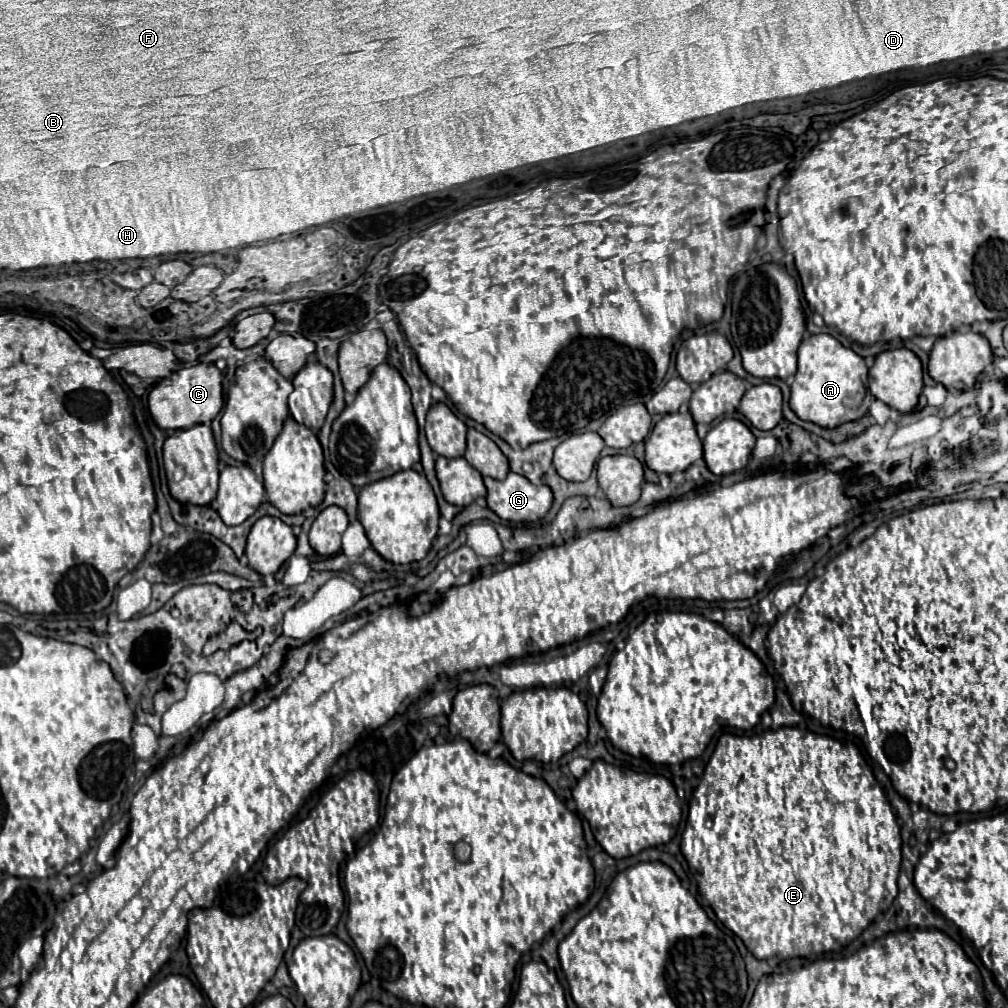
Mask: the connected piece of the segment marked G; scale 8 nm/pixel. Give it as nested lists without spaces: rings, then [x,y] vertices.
[[[513,471],[503,481],[485,477],[485,487],[489,509],[513,523],[533,523],[543,519],[553,501],[553,493],[547,485],[533,485]]]

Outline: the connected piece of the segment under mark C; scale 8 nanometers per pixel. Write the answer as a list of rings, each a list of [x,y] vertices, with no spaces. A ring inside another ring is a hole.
[[[197,363],[191,367],[185,367],[177,373],[171,373],[161,383],[157,383],[149,393],[149,411],[155,419],[155,423],[165,431],[175,429],[189,429],[189,425],[211,425],[213,417],[223,407],[223,375],[213,363]]]

